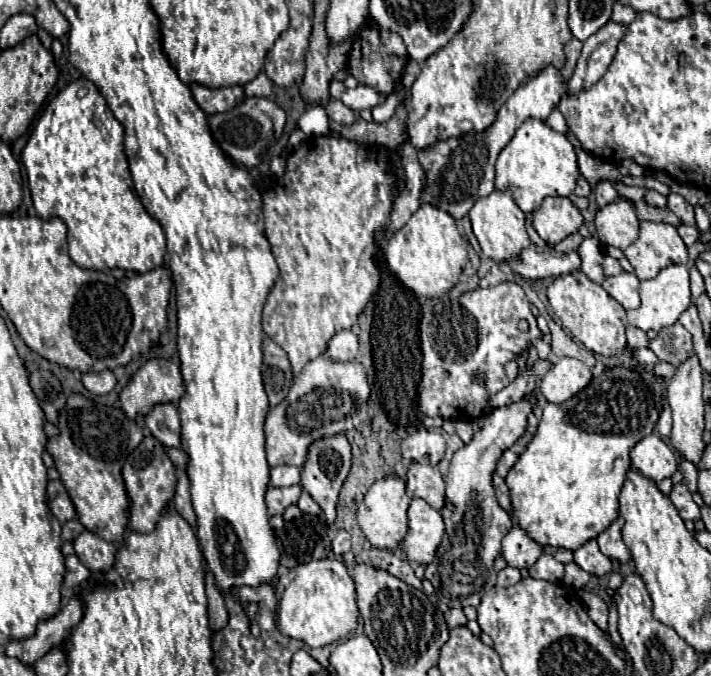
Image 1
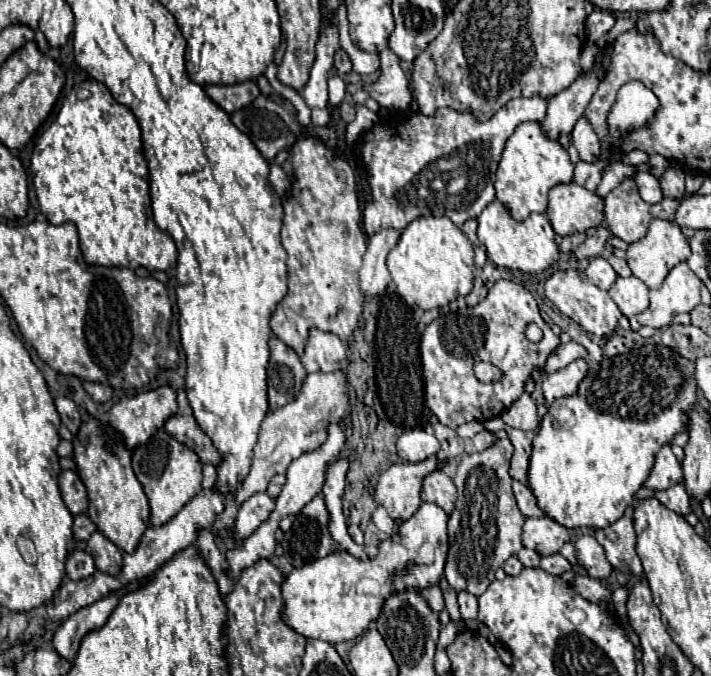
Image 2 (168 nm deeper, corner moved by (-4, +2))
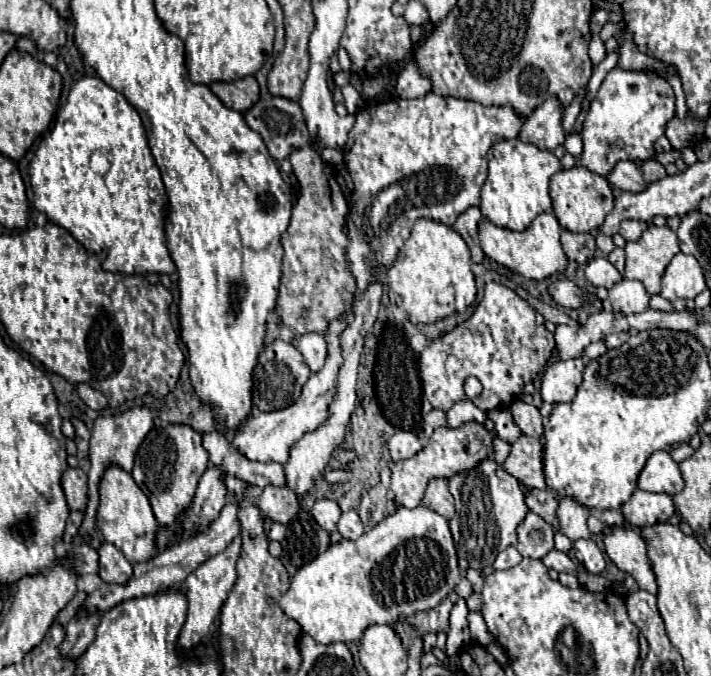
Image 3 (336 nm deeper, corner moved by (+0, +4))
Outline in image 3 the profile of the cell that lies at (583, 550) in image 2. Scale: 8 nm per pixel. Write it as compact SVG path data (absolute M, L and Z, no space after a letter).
M577 539L575 541L575 559L589 571L589 573L601 573L605 569L605 557L601 549L591 539Z

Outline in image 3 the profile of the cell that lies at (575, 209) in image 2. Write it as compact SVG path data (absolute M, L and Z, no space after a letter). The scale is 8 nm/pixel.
M575 165L571 169L561 169L551 179L551 199L553 199L553 211L559 219L561 227L573 231L573 233L585 233L599 229L605 221L605 215L613 211L615 197L613 189L607 183L605 177L589 171L583 165Z

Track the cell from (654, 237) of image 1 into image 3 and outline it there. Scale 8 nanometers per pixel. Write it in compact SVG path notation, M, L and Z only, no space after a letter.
M651 225L639 241L627 243L625 251L627 261L623 275L627 279L641 281L647 293L653 295L661 291L661 277L665 267L679 253L679 239L667 225Z

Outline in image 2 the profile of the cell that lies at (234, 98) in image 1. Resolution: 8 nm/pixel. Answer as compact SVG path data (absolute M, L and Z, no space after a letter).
M245 81L237 85L207 85L205 93L225 113L233 113L255 101L255 97L259 97L259 87L255 81Z

